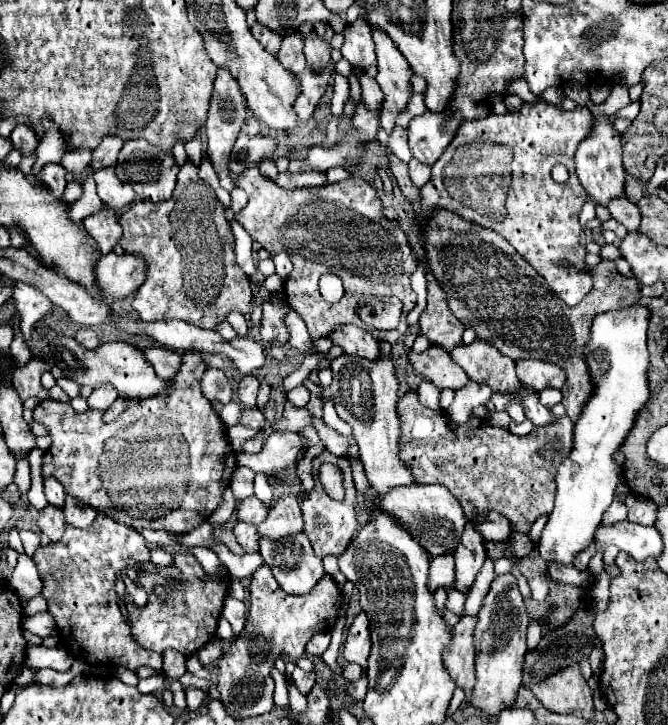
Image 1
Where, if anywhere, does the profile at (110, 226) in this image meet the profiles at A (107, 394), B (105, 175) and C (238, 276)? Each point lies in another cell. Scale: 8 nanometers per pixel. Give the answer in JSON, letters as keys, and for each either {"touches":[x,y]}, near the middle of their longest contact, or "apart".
{"A":"apart","B":{"touches":[111,207]},"C":{"touches":[120,226]}}

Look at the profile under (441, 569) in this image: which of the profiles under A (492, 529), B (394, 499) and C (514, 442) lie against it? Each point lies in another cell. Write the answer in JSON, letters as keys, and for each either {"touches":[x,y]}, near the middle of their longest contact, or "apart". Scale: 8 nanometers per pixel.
{"A":"apart","B":{"touches":[441,554]},"C":{"touches":[454,567]}}

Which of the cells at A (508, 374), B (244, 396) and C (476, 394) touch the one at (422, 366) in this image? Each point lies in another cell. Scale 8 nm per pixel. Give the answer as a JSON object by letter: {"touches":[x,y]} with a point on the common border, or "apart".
{"A":{"touches":[459,368]},"B":"apart","C":{"touches":[463,386]}}

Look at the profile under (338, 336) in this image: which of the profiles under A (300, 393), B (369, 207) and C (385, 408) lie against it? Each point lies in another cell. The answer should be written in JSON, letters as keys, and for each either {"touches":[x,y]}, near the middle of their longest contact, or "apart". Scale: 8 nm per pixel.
{"A":"apart","B":{"touches":[344,323]},"C":{"touches":[366,357]}}

